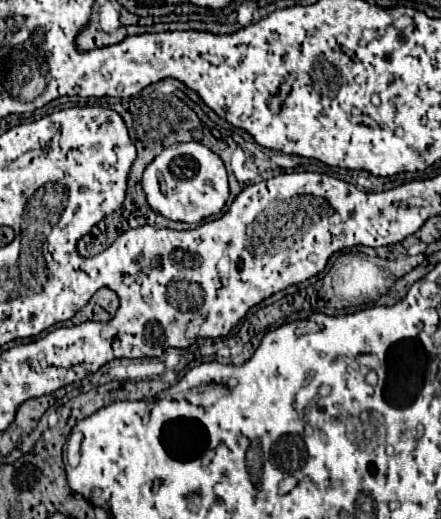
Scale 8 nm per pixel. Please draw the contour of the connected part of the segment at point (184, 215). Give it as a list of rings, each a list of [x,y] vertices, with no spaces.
[[[199,142],[177,144],[165,148],[143,172],[143,190],[149,206],[169,220],[197,224],[209,216],[217,216],[227,198],[229,182],[223,160]]]

